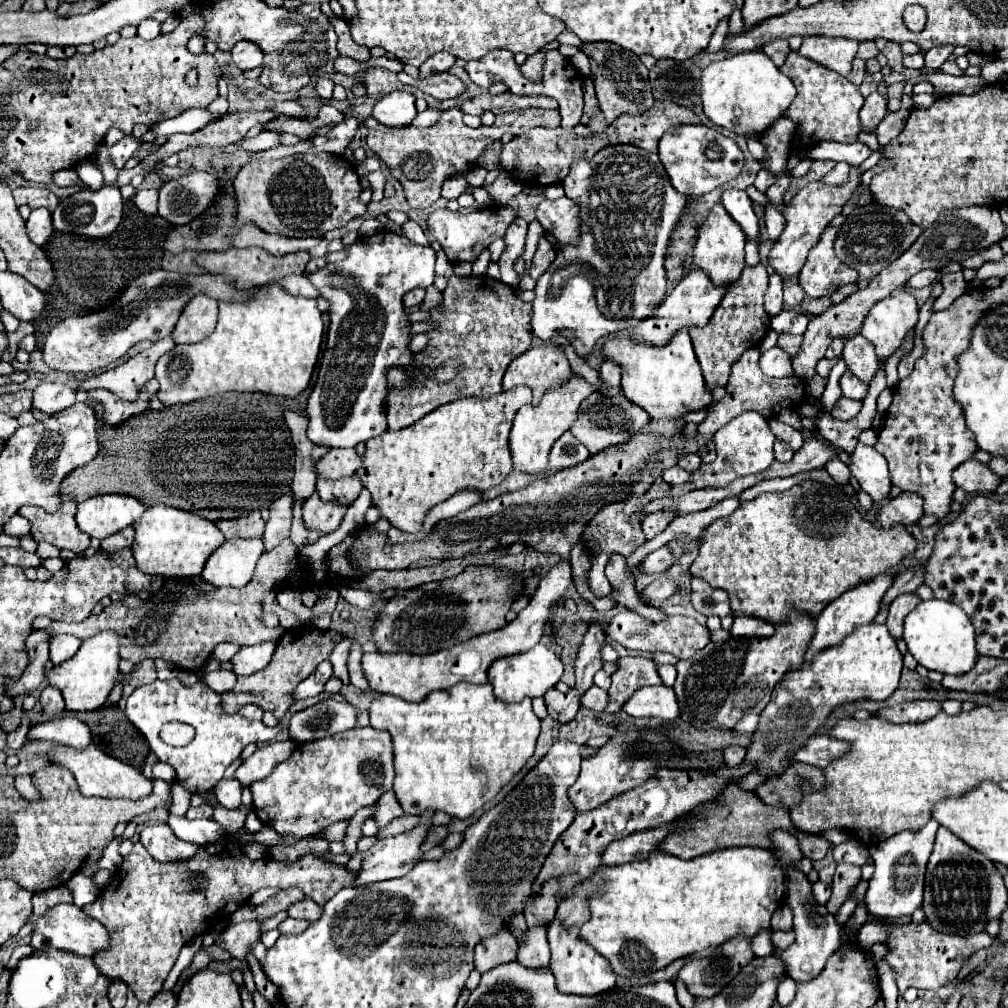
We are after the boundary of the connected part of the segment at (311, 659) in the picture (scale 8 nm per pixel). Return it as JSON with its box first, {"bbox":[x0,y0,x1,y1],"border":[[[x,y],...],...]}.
{"bbox":[221,626,341,720],"border":[[[297,626],[297,628],[285,630],[281,640],[277,642],[277,650],[275,650],[269,666],[265,666],[263,670],[259,670],[251,676],[237,676],[235,688],[221,694],[223,712],[235,714],[245,704],[257,704],[261,710],[269,710],[269,712],[273,712],[273,716],[277,720],[281,720],[295,700],[293,690],[297,688],[297,684],[301,680],[305,680],[317,668],[317,664],[323,662],[331,654],[333,646],[339,640],[341,640],[341,636],[337,632],[323,632],[323,630],[309,628],[309,626]]]}

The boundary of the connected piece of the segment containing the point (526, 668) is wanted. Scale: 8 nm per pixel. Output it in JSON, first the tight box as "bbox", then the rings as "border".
{"bbox":[487,644,563,702],"border":[[[537,644],[531,650],[515,654],[515,656],[499,658],[487,670],[487,676],[495,690],[495,696],[503,702],[521,702],[525,696],[529,696],[529,698],[543,696],[547,688],[551,688],[559,682],[561,674],[563,674],[561,660],[543,644]]]}

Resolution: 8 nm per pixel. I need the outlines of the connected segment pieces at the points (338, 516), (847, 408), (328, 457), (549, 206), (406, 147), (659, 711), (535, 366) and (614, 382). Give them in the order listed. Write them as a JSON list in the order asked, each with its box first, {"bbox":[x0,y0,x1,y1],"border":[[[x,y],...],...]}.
[{"bbox":[303,492,347,534],"border":[[[317,492],[311,498],[307,498],[303,504],[305,526],[315,528],[323,534],[337,530],[345,512],[347,512],[347,506],[341,506],[339,502],[325,502],[317,498]]]},{"bbox":[831,398,861,420],"border":[[[839,398],[839,402],[835,404],[835,408],[831,410],[831,414],[839,420],[849,420],[853,416],[857,416],[861,410],[861,402],[859,400],[849,400],[849,398]]]},{"bbox":[317,448,361,480],"border":[[[355,448],[347,450],[329,450],[319,462],[317,462],[317,474],[337,480],[343,476],[353,476],[357,468],[361,466],[361,456],[355,452]]]},{"bbox":[537,196,579,244],"border":[[[567,196],[557,200],[543,200],[537,206],[537,220],[541,226],[551,232],[557,242],[575,244],[579,238],[579,214],[577,204]]]},{"bbox":[367,108,561,208],"border":[[[459,108],[445,110],[437,124],[429,128],[399,128],[395,132],[379,132],[371,130],[367,134],[367,146],[387,164],[391,174],[401,182],[407,202],[411,208],[427,208],[441,196],[441,184],[451,178],[465,174],[473,168],[479,154],[485,150],[487,142],[499,140],[505,132],[519,136],[535,126],[555,128],[561,124],[559,110],[543,110],[543,108],[527,108],[527,110],[513,110],[495,116],[491,126],[469,128],[463,124],[463,114]]]},{"bbox":[623,686,679,722],"border":[[[649,686],[637,690],[623,706],[623,710],[629,716],[641,718],[641,716],[651,716],[659,718],[665,722],[671,722],[679,716],[679,706],[675,698],[675,690],[669,686]]]},{"bbox":[503,346,571,406],"border":[[[533,346],[529,352],[517,356],[503,378],[503,390],[525,384],[533,390],[533,406],[539,404],[543,392],[565,382],[571,374],[569,360],[563,346]]]},{"bbox":[599,362,621,388],"border":[[[603,362],[601,370],[599,370],[599,378],[601,378],[605,388],[619,386],[619,382],[621,382],[621,368],[617,364],[613,364],[613,362]]]}]

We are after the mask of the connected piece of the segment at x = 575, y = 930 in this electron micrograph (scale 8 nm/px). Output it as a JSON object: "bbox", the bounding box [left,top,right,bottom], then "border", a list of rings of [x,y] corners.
{"bbox":[547,884,617,996],"border":[[[583,884],[573,898],[563,900],[557,908],[555,920],[547,926],[547,940],[551,946],[551,972],[557,980],[557,990],[561,994],[579,994],[579,996],[595,996],[599,992],[611,990],[615,986],[617,974],[611,970],[609,960],[605,960],[601,954],[597,954],[587,942],[579,940],[579,928],[589,920],[589,906],[587,896],[591,888]]]}

